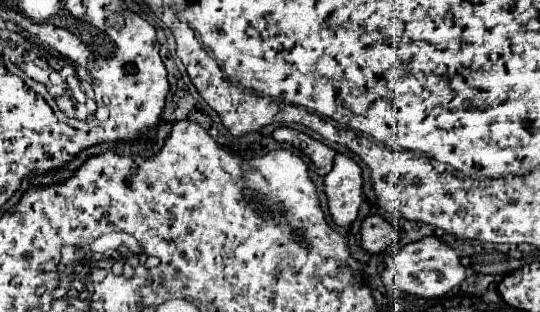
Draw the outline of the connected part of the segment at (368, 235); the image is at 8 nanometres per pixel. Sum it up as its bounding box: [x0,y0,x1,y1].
[360,215,398,253]

